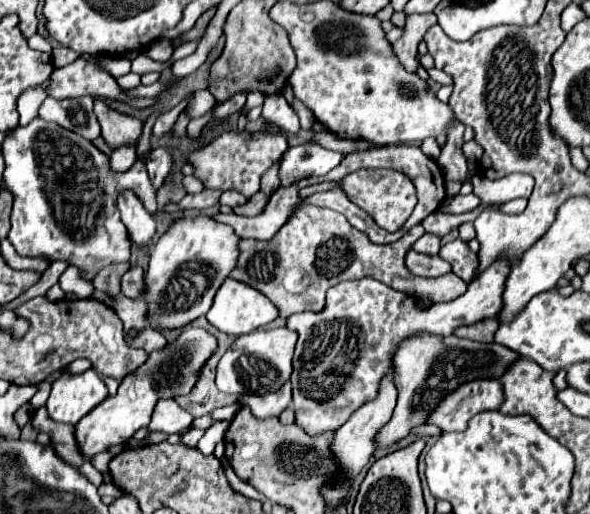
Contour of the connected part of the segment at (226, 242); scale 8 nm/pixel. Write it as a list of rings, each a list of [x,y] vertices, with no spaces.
[[[209,216],[177,220],[151,248],[149,274],[145,274],[143,298],[147,302],[147,318],[153,330],[175,330],[183,324],[205,316],[213,296],[235,268],[239,258],[239,236],[231,226],[219,224]]]

